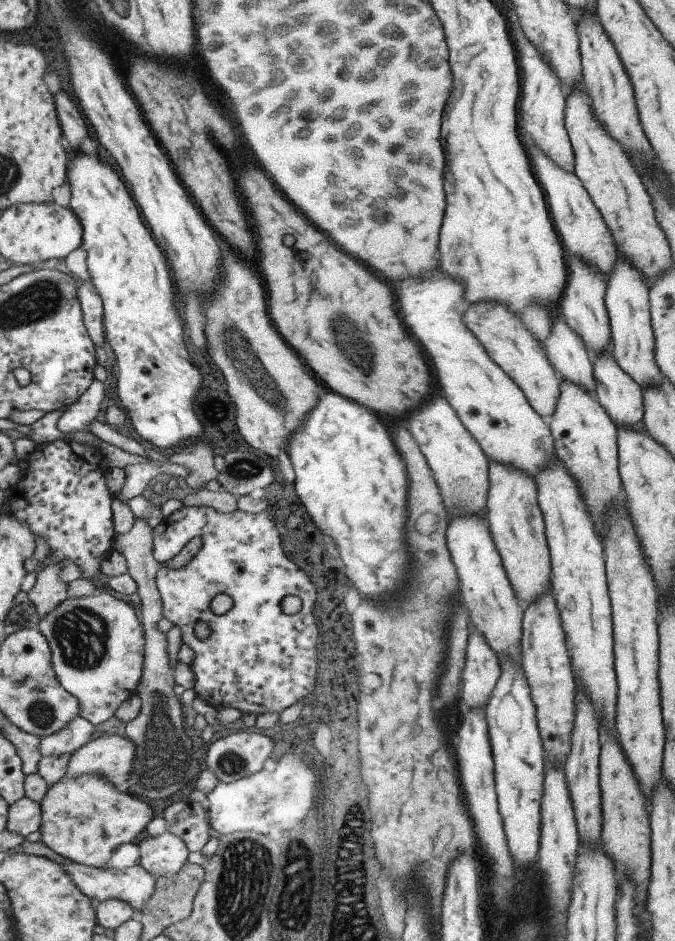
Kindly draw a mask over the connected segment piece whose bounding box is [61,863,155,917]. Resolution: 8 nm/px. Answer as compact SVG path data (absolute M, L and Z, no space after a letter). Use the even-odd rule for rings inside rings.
M61 864L63 872L67 872L67 876L73 880L75 888L85 894L88 899L93 898L97 902L103 902L103 900L109 900L109 898L117 898L117 900L125 900L133 910L135 910L136 917L139 910L145 906L145 902L149 900L149 896L153 894L153 888L155 887L155 878L145 872L138 864L129 866L125 870L115 870L115 868L96 869L95 867L88 867L85 865L73 864Z

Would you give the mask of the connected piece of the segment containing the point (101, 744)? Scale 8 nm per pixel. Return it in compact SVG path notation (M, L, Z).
M103 733L71 754L64 776L73 778L97 774L118 787L129 780L133 758L131 740L125 736Z

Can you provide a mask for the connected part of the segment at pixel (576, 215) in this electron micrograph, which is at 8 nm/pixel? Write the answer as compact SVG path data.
M527 140L525 146L527 146L529 162L531 162L531 168L533 168L533 176L535 176L537 184L541 184L541 190L545 192L547 208L549 208L553 226L555 226L555 230L557 230L563 246L571 254L581 256L583 260L595 264L601 272L607 274L611 270L611 262L613 262L611 234L609 234L603 218L599 216L597 208L589 200L585 188L581 186L581 182L577 180L574 174L569 174L569 172L557 168L557 164L553 164L553 160L549 160L531 140Z

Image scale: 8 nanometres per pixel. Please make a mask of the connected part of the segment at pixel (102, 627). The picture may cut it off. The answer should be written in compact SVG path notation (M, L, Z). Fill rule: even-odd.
M99 589L85 598L67 598L37 625L50 650L55 678L79 701L79 715L93 726L114 716L120 702L134 694L143 668L144 632L126 601Z

